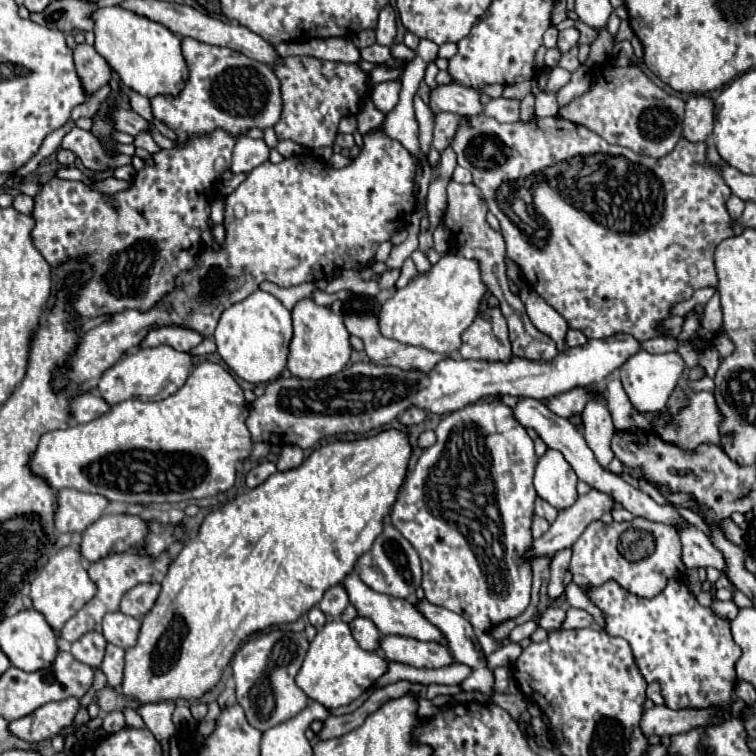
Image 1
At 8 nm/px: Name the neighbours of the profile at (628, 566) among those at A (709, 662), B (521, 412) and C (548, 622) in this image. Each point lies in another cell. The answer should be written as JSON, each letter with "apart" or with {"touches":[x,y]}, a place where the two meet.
{"A":{"touches":[629,590]},"B":{"touches":[659,523]},"C":"apart"}

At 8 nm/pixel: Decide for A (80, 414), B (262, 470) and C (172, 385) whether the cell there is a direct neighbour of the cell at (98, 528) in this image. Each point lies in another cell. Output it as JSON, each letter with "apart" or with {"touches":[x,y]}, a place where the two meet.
{"A":"apart","B":"apart","C":"apart"}

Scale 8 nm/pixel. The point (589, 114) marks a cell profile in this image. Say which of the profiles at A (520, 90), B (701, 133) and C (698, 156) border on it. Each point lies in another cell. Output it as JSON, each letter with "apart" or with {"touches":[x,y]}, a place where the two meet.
{"A":"apart","B":{"touches":[683,117]},"C":{"touches":[617,144]}}

